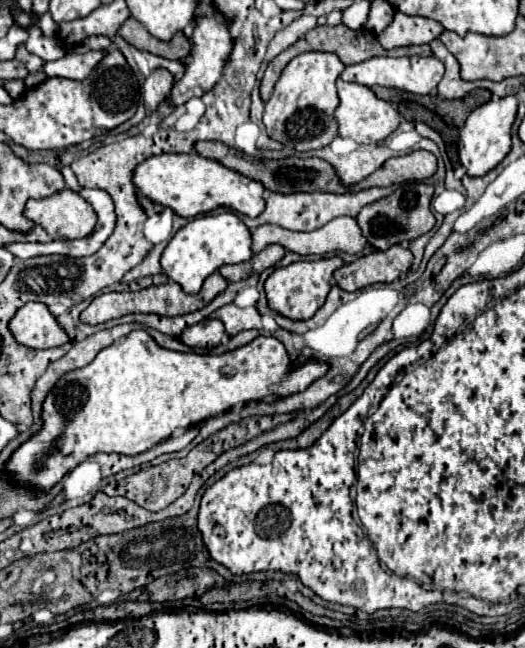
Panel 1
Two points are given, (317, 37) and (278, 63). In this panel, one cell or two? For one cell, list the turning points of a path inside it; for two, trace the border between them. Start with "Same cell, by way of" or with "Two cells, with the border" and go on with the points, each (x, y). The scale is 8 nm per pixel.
Same cell, by way of (302, 47)

